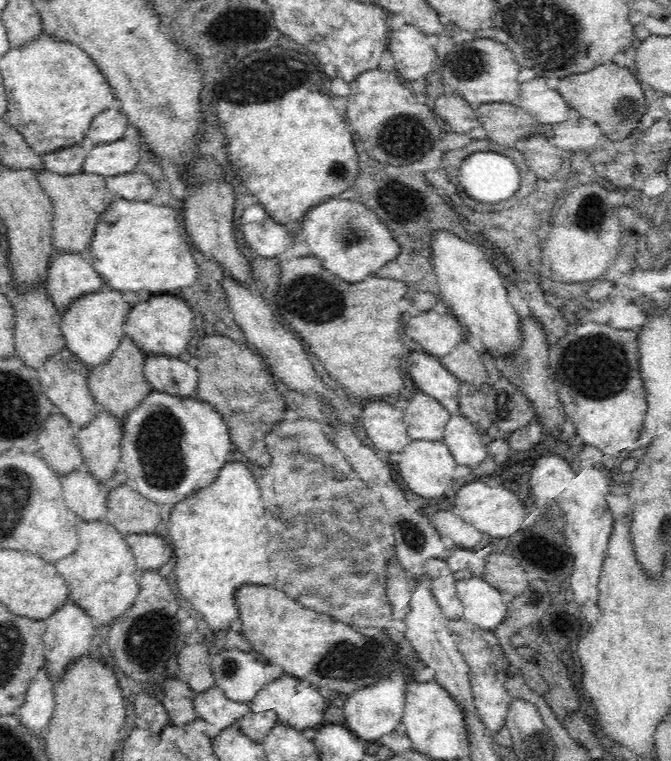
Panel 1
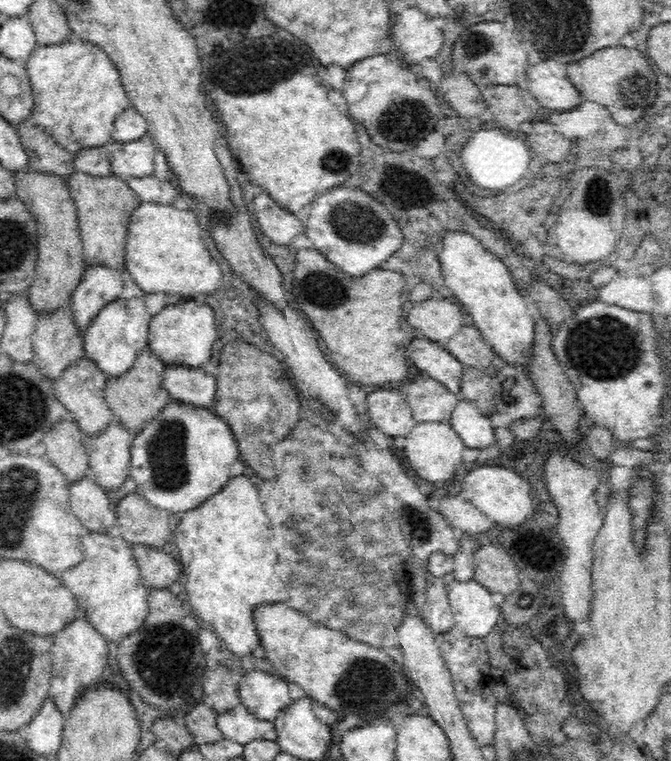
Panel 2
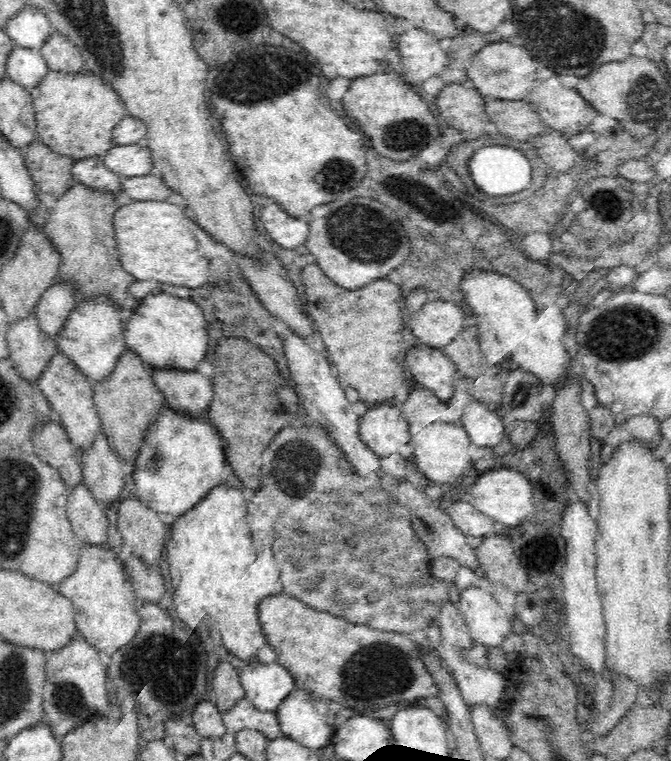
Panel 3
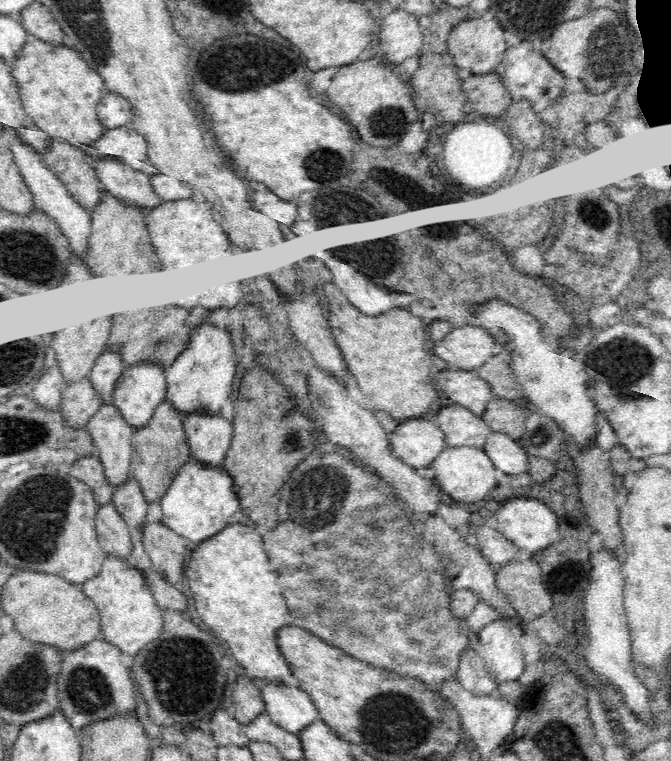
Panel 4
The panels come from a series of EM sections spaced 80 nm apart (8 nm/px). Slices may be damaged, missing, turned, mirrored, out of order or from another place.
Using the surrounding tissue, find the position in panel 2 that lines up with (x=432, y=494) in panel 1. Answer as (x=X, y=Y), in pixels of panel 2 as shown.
(x=438, y=478)

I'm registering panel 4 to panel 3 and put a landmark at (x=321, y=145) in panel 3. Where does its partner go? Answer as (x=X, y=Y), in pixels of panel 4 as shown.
(x=308, y=137)

